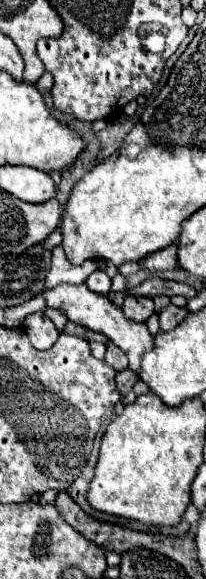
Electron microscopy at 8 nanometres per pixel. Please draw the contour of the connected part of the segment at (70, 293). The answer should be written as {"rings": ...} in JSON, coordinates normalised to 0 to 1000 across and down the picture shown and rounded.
{"rings":[[[282,491],[272,497],[214,504],[214,515],[223,515],[223,525],[243,532],[272,532],[272,535],[320,532],[311,542],[330,546],[330,553],[350,553],[350,556],[369,556],[369,560],[388,560],[388,563],[408,563],[427,570],[485,573],[524,587],[544,587],[621,615],[621,622],[631,622],[621,636],[680,642],[689,615],[709,611],[718,601],[738,601],[738,587],[748,587],[748,580],[728,577],[728,570],[718,570],[718,563],[699,556],[621,553],[602,546],[602,539],[524,511],[495,511],[495,508],[466,508],[466,504],[427,501],[417,491]]]}

